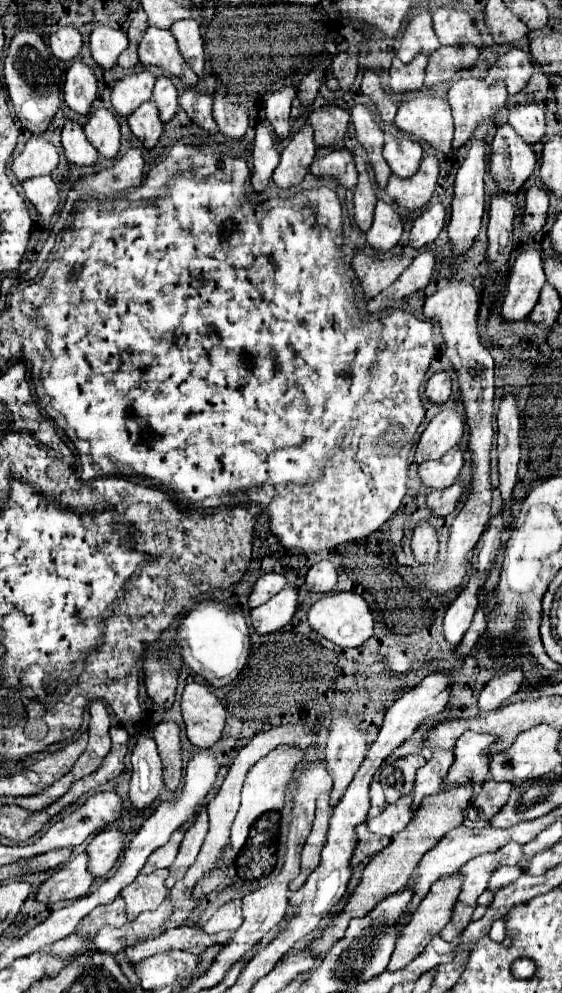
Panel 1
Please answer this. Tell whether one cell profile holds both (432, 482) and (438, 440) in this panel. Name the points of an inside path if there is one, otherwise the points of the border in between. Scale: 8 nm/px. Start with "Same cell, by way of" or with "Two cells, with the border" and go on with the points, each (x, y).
Two cells, with the border (419, 464), (429, 460), (437, 461), (443, 454), (450, 452), (451, 448), (459, 444)

